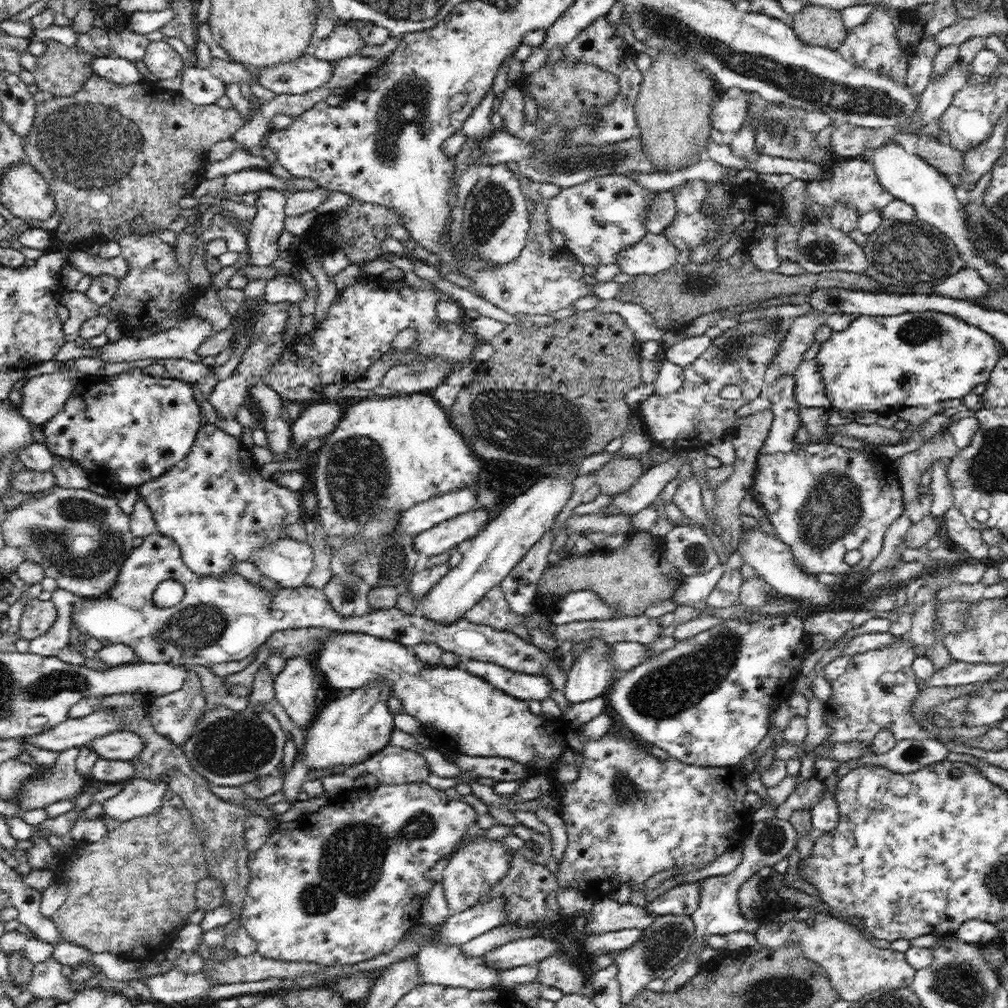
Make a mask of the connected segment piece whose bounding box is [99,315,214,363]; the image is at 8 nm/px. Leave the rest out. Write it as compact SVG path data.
M194 316L188 320L178 322L178 326L164 330L164 332L153 333L147 338L135 339L124 335L116 341L108 341L99 348L100 360L104 362L136 362L136 360L148 360L148 358L184 358L192 362L201 362L200 355L197 353L199 346L214 331L212 325L201 317Z

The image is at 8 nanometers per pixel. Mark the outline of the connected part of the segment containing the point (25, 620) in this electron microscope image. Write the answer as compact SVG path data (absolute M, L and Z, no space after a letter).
M28 598L18 624L20 638L32 642L34 638L42 637L52 628L56 618L57 610L51 599Z

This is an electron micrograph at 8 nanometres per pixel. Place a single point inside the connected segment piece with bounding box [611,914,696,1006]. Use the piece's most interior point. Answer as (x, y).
(668, 939)

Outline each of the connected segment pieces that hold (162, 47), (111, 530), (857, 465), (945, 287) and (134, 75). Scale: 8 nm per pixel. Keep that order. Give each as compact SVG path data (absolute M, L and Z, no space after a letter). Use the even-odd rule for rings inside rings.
M163 40L152 42L143 62L159 80L183 78L184 62L180 54Z
M54 486L54 491L46 497L32 498L12 511L7 510L2 537L5 544L24 547L25 558L41 564L45 576L54 578L58 587L73 592L78 599L100 599L108 596L108 592L116 586L118 574L135 548L129 521L129 514L122 512L117 498L104 497L88 489Z
M792 374L780 376L770 384L767 396L771 400L773 422L755 464L751 482L751 489L756 491L753 496L756 503L766 509L778 540L791 548L794 561L808 575L817 578L822 573L844 575L862 572L880 554L888 528L905 513L897 465L890 459L877 457L872 460L864 452L832 443L796 443L794 437L803 423L800 421L801 404L794 399L794 388L796 381ZM854 549L862 553L862 560L850 566L844 558Z
M964 267L932 289L938 296L971 301L986 298L989 286L974 267Z
M98 56L92 63L93 73L119 86L128 86L141 81L140 72L134 62L115 56Z

